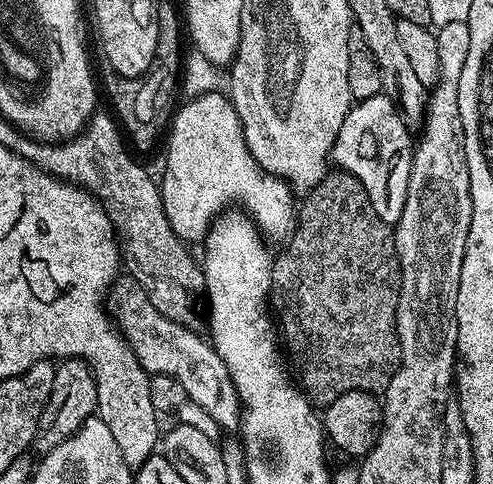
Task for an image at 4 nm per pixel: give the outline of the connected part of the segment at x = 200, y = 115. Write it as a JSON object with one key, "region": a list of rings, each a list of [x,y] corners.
{"region":[[[214,91],[186,102],[182,109],[180,106],[176,110],[172,118],[171,128],[167,133],[169,150],[165,153],[165,174],[159,177],[161,203],[177,238],[185,243],[204,242],[210,225],[230,206],[239,203],[240,208],[252,216],[253,224],[270,242],[271,240],[281,241],[280,243],[288,242],[293,235],[293,226],[297,223],[295,201],[293,205],[294,190],[289,188],[286,181],[271,176],[259,167],[259,163],[255,163],[245,142],[241,120],[232,101],[224,92]]]}

